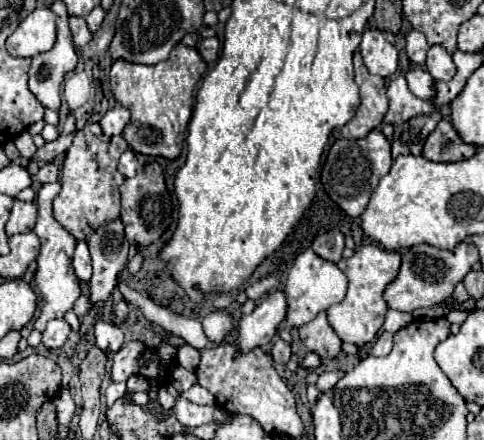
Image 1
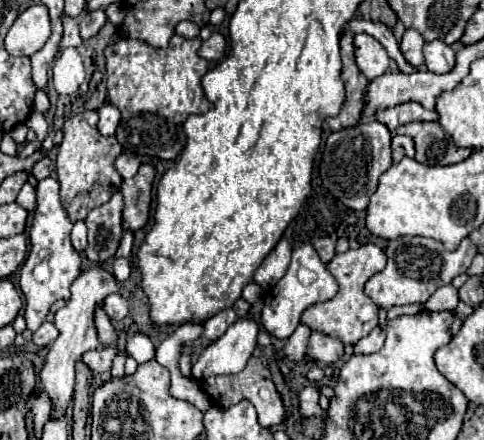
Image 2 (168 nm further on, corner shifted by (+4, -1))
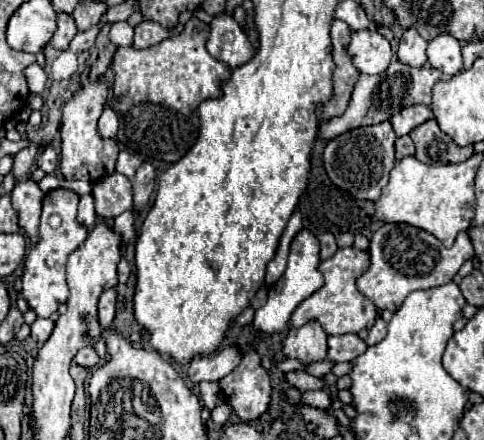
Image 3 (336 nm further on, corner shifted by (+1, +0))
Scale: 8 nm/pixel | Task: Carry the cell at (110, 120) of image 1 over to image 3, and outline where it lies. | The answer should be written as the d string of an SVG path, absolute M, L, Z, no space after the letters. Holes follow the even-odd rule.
M107 106L99 118L99 124L97 124L97 130L103 138L117 138L117 126L119 126L119 118L117 114Z

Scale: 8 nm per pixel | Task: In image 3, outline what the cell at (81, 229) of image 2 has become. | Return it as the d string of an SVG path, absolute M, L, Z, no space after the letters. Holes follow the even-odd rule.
M85 194L79 198L79 216L77 216L79 224L87 226L87 230L91 230L97 222L97 214L95 214L95 208L93 208L93 196L91 194Z

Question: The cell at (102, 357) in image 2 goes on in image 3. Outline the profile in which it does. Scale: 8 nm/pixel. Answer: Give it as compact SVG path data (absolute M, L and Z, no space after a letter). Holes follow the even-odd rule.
M85 346L85 348L81 348L81 350L75 354L75 360L73 360L73 362L79 364L79 366L85 366L85 368L91 368L91 366L97 366L99 356L97 356L97 352L93 350L93 346Z

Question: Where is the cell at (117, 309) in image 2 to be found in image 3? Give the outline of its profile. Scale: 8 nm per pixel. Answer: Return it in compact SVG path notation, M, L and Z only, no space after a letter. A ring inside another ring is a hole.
M105 290L99 298L99 326L107 328L113 318L115 318L115 304L117 304L117 294L115 290Z

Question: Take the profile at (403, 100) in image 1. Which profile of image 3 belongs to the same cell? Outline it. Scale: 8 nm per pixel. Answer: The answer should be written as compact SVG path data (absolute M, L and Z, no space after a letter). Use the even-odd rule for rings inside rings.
M415 104L415 106L407 106L403 108L401 112L397 112L393 118L391 118L391 124L393 124L393 130L397 136L405 136L409 134L413 128L417 128L419 124L427 122L433 118L433 112L429 106L423 106L423 104Z

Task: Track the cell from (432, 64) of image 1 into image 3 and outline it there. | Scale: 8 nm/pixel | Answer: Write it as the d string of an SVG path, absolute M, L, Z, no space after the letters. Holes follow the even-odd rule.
M439 34L435 40L431 40L427 46L427 58L429 64L443 74L455 76L463 70L461 44L451 34Z

